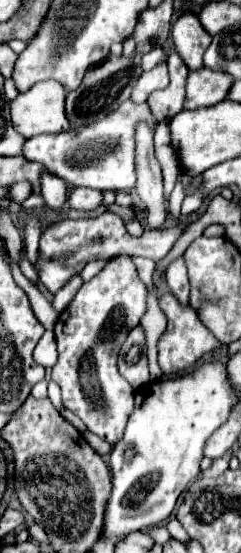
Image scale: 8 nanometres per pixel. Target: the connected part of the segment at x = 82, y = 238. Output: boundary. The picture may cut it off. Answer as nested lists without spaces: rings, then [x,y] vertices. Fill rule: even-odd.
[[[104,212],[98,218],[80,218],[80,220],[62,220],[56,224],[50,224],[42,238],[40,238],[40,258],[36,262],[36,272],[42,280],[42,284],[56,294],[74,274],[82,272],[82,268],[92,260],[108,260],[116,256],[144,256],[152,258],[154,262],[162,260],[174,242],[180,238],[188,222],[178,222],[170,228],[158,228],[158,230],[144,230],[140,238],[134,238],[126,232],[126,226],[120,216],[112,212]]]

